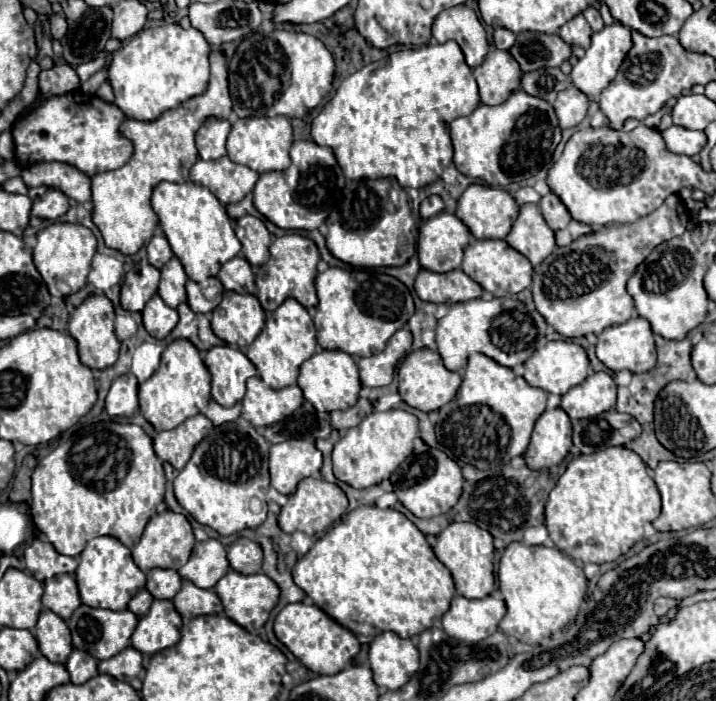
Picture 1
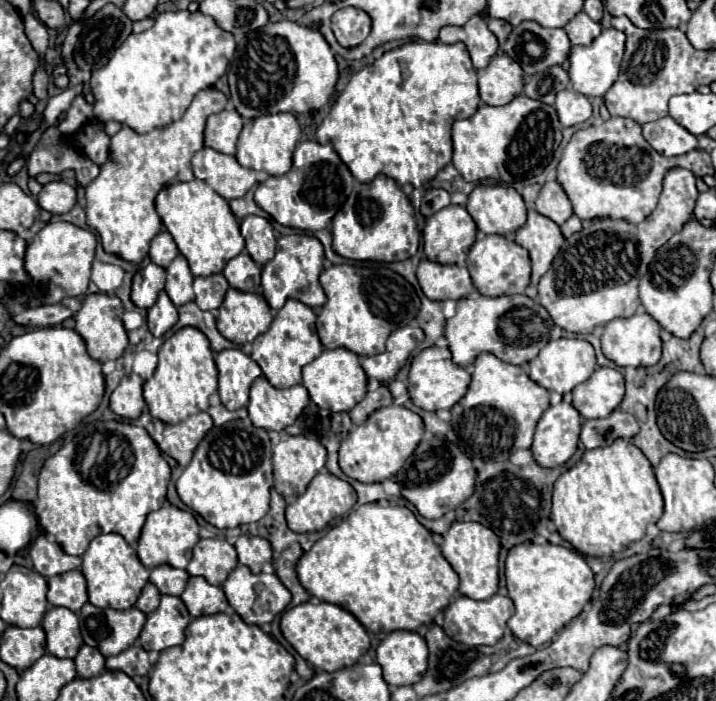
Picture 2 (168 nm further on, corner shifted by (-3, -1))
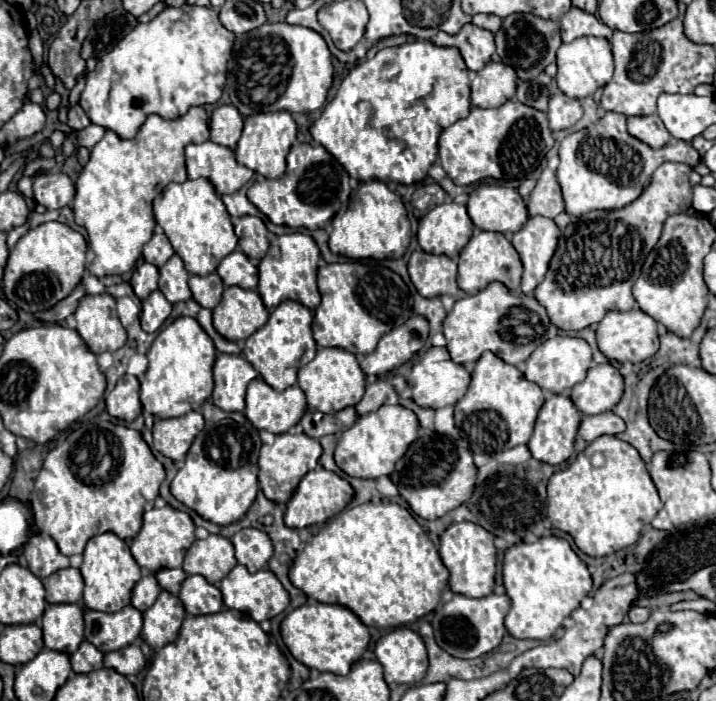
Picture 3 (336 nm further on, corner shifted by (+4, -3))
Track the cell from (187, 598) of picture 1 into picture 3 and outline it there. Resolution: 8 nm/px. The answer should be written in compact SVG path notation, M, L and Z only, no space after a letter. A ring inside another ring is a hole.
M188 576L182 582L178 598L184 602L188 614L216 614L224 608L220 590L202 576Z

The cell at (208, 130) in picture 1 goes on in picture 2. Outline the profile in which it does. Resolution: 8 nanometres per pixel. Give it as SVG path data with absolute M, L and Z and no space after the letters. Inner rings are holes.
M223 110L207 118L205 146L223 154L235 154L237 136L243 128L243 118L237 110Z

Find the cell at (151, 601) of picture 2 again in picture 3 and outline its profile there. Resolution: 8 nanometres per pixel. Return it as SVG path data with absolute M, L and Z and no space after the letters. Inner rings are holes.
M150 572L150 574L142 576L138 580L138 584L134 586L134 590L132 590L132 606L138 608L140 612L144 612L144 610L148 610L156 602L160 592L162 592L162 588L158 586L154 574Z

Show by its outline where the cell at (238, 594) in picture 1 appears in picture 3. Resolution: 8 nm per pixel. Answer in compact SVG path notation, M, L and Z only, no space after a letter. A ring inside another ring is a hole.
M238 564L230 570L230 574L220 582L220 592L222 592L222 598L224 598L224 604L228 608L234 608L234 610L240 610L244 612L246 616L250 616L252 620L256 622L262 622L262 620L268 620L268 618L274 618L276 614L280 614L288 604L290 604L290 598L288 598L288 592L284 590L284 586L278 582L278 578L274 576L272 570L258 570L258 572L248 572L246 566Z

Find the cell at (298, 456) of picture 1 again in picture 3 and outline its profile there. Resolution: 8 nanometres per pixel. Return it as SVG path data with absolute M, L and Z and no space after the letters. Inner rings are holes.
M278 434L274 444L264 444L260 450L260 458L258 458L258 482L262 492L266 494L266 498L270 498L272 502L288 502L290 496L294 494L298 482L302 480L302 476L310 470L316 468L318 458L322 454L322 446L316 438L310 438L306 434Z

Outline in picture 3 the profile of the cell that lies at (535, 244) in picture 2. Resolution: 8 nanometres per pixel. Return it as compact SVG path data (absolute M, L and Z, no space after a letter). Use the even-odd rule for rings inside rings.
M530 216L522 230L512 234L512 246L524 264L522 292L530 296L548 272L558 244L558 226L544 216Z

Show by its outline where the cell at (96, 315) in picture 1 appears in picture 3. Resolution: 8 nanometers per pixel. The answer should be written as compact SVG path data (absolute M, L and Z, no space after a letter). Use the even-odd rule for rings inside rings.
M106 294L84 296L76 310L78 334L94 354L116 352L126 342L126 330L116 314L116 300Z

